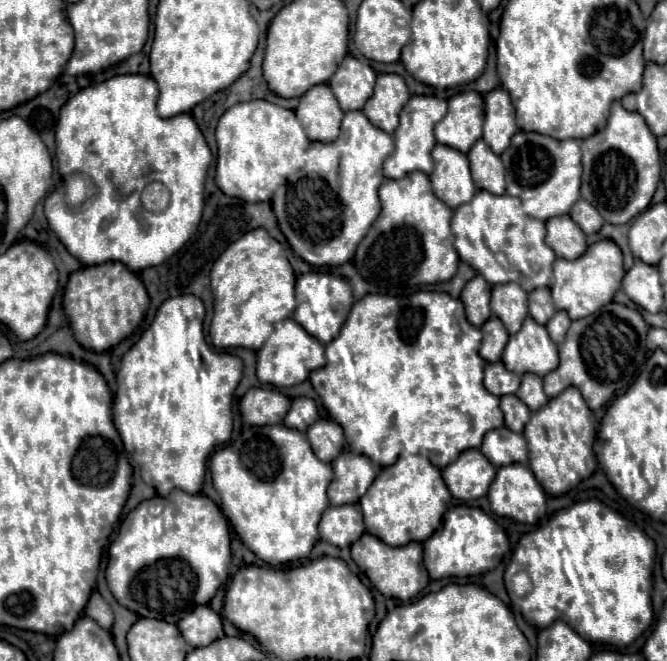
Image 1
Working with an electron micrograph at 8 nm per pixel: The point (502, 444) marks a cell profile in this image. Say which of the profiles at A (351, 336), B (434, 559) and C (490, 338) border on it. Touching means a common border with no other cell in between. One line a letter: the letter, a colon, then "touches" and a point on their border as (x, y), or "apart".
A: touches (486, 433)
B: apart
C: apart

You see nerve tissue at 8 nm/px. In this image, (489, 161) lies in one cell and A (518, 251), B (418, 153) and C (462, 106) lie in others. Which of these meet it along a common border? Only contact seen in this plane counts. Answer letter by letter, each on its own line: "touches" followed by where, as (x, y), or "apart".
A: touches (490, 192)
B: apart
C: touches (472, 144)

